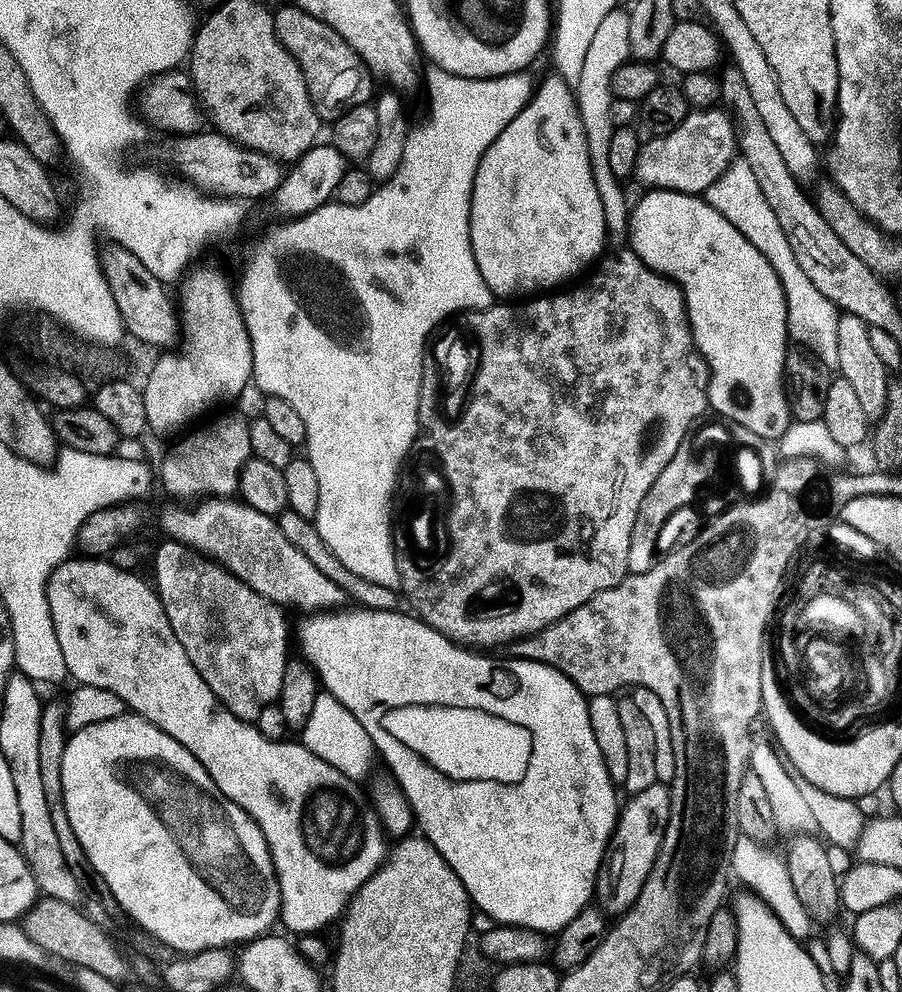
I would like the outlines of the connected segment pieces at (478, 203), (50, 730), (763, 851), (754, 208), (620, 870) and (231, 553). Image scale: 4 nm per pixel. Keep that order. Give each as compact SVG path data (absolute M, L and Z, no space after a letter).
M549 75L541 84L539 81L528 105L509 122L506 130L490 142L472 179L470 246L478 270L496 298L528 298L559 289L587 264L595 265L605 251L602 203L591 174L576 93L562 77Z
M60 702L45 703L42 710L42 722L38 730L38 762L42 765L42 787L45 792L45 801L49 806L49 815L53 823L53 831L56 831L57 841L61 846L62 858L66 861L66 866L70 869L70 874L77 879L81 893L92 900L100 900L100 904L106 911L117 911L116 899L112 897L112 892L106 886L106 882L90 866L90 858L86 858L86 850L82 850L81 843L78 842L77 835L74 834L70 824L69 815L66 814L65 798L62 794L62 754L68 745L70 733L64 727L64 704Z
M737 839L732 845L731 871L741 880L743 887L751 891L780 920L782 926L795 940L804 942L813 935L814 923L795 896L791 886L790 874L787 872L785 857L772 853L771 847L755 844L753 840Z
M733 159L732 164L708 187L707 195L715 201L715 206L750 243L758 246L758 250L774 266L774 274L778 274L778 282L782 282L782 290L786 298L786 322L788 335L799 347L807 348L813 356L818 357L824 367L832 370L838 362L838 338L836 337L836 321L838 310L821 294L810 278L806 278L802 266L794 259L794 250L790 250L790 242L786 242L786 234L782 234L782 226L778 226L778 218L774 218L774 210L766 206L766 198L762 190L758 190L758 182L754 182L754 174L743 159Z
M657 782L654 786L646 786L646 790L631 793L627 799L619 809L612 837L608 840L608 851L596 875L595 903L601 912L612 918L634 903L642 886L646 886L646 878L650 878L670 818L672 793L669 785Z
M207 497L191 506L173 505L166 507L160 516L164 534L169 539L223 565L232 576L246 582L272 603L288 608L296 606L302 612L336 610L345 605L347 596L344 591L330 581L306 554L287 541L275 517L229 497Z

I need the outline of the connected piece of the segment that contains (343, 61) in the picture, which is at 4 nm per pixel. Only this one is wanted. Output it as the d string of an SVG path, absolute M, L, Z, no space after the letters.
M295 6L277 7L274 12L274 30L282 46L286 46L286 50L290 50L290 54L298 62L321 121L337 120L339 116L346 114L346 110L367 104L373 99L372 73L362 62L360 55L345 42L342 34L330 30L326 22L318 22L318 18Z

